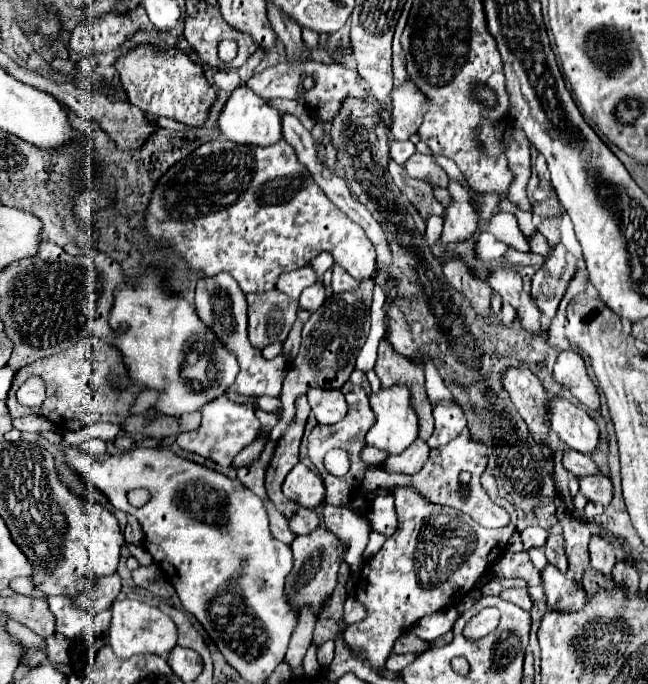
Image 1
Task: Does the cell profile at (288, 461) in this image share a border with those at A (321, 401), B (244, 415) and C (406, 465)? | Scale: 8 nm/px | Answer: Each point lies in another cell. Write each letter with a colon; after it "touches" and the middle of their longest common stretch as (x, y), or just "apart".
A: touches (308, 402)
B: apart
C: apart

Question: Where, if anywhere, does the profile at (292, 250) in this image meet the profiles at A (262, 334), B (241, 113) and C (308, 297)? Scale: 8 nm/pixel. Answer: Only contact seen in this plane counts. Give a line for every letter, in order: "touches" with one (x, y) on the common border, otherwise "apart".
A: touches (259, 292)
B: touches (249, 144)
C: apart

